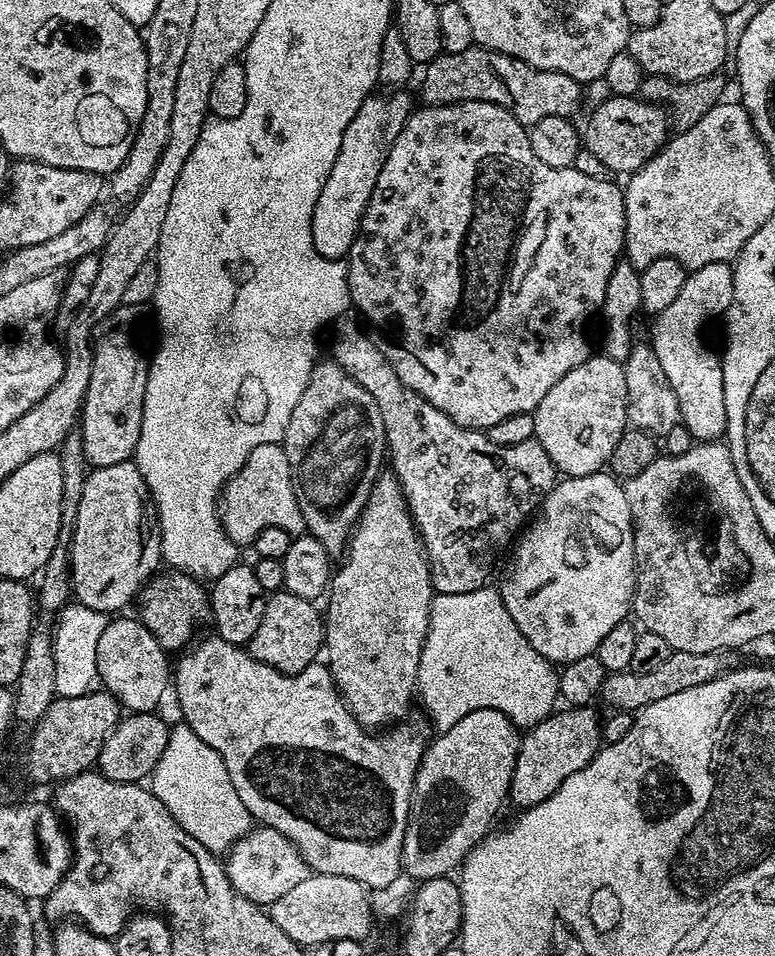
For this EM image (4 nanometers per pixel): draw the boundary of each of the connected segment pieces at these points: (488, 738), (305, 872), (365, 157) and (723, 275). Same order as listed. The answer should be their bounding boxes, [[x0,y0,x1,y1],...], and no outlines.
[[400,708,522,882],[223,826,310,906],[312,91,414,260],[650,262,734,442]]

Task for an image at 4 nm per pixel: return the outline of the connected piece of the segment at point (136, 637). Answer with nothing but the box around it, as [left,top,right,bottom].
[98,616,170,713]

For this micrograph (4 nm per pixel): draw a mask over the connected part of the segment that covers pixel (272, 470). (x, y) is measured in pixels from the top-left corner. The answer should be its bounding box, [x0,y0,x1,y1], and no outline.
[218,443,305,546]

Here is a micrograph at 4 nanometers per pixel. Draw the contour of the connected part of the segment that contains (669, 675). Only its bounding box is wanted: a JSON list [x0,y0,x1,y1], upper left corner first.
[599,651,741,713]

